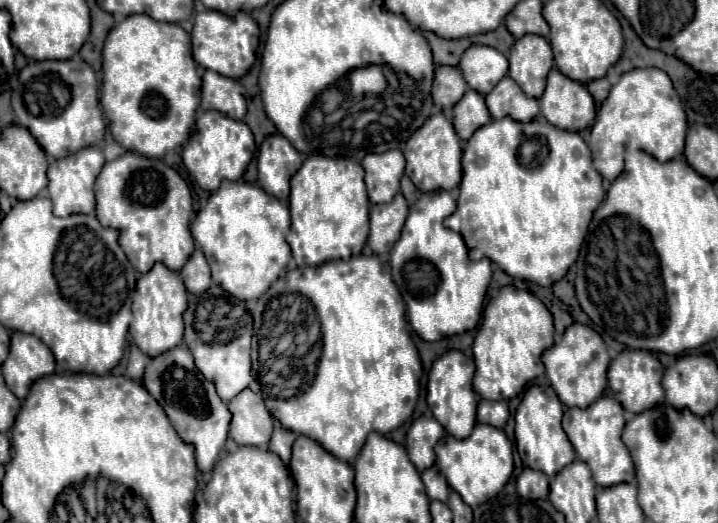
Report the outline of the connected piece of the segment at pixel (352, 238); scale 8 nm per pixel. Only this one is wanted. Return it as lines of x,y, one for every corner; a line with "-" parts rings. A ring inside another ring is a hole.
312,155
308,157
300,171
292,175
290,183
290,217
292,225
288,231
288,245
292,247
292,257
300,267
304,265
320,265
332,259
350,259
352,255
360,255
366,239
368,239
368,195
364,187
364,169
360,163
344,157
322,157

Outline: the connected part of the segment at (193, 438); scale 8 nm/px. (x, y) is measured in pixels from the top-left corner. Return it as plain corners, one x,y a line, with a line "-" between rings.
174,347
172,351
154,357
146,367
142,383
148,393
162,405
178,435
186,443
194,445
198,469
210,471
226,443
230,425
230,411
226,403
218,397
214,385
204,379
204,375
196,369
192,357
188,353
182,353
180,347

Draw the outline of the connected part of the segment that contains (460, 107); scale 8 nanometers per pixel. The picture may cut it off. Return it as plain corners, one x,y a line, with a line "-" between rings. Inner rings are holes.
468,89
468,95
452,107
452,125
460,139
470,139
474,131
490,121
490,113
484,103
484,95

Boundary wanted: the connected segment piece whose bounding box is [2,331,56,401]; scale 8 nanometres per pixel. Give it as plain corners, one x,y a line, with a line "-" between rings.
20,331
12,333
10,353
2,365
2,375
20,401
26,397
30,385
36,379
54,373
54,367
54,355
44,347
44,343
40,343
40,339

